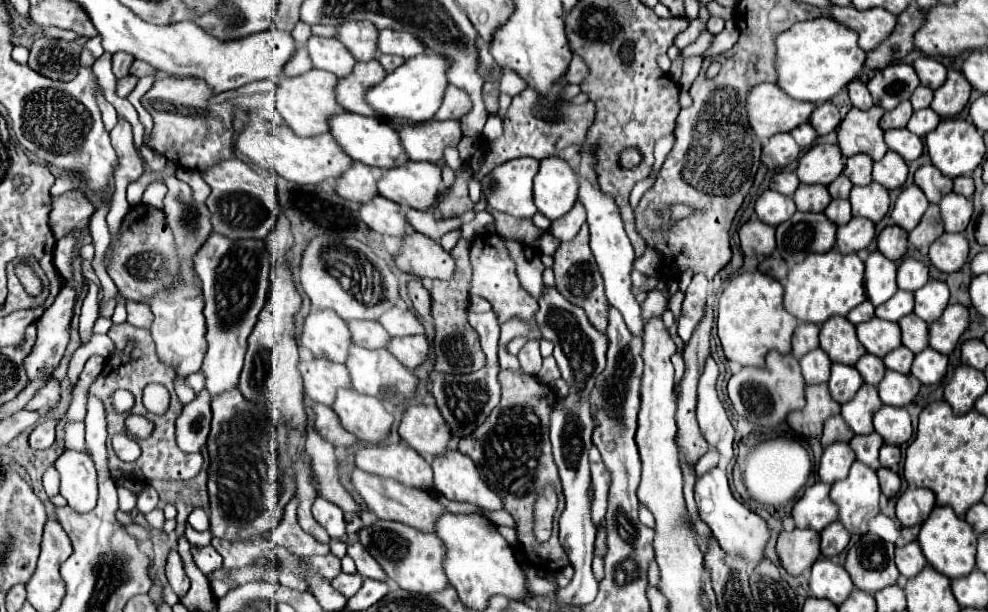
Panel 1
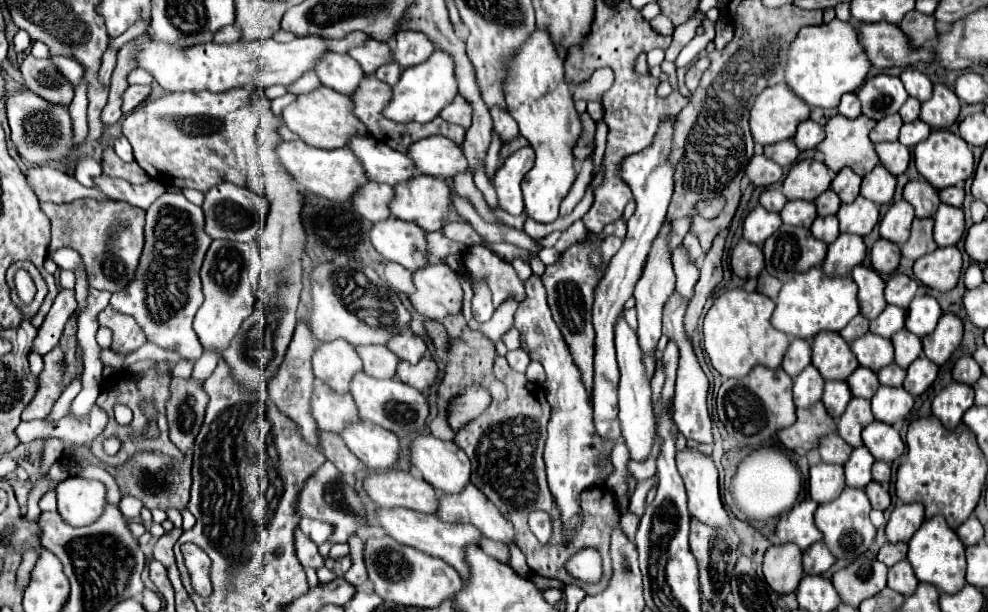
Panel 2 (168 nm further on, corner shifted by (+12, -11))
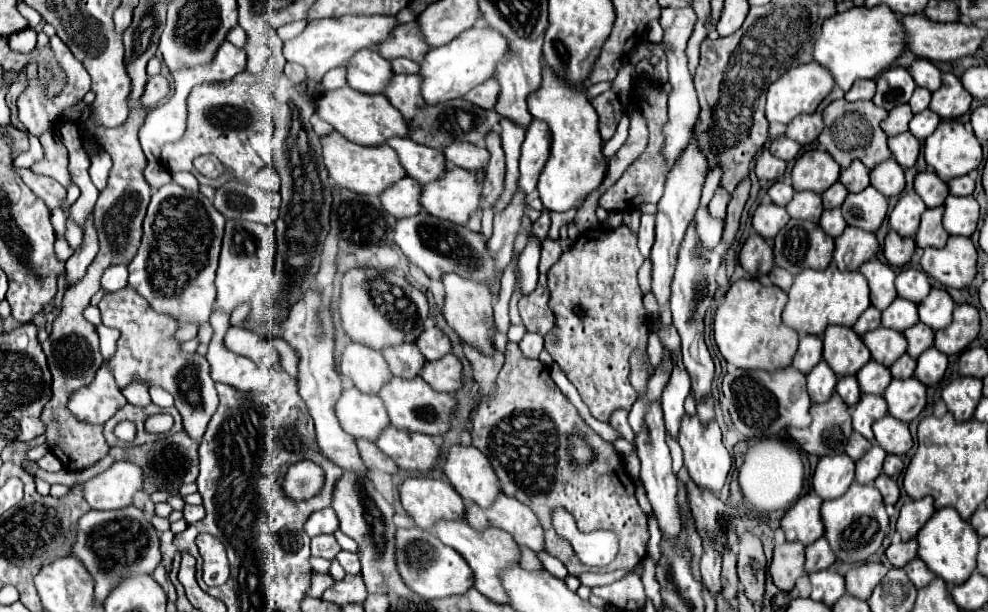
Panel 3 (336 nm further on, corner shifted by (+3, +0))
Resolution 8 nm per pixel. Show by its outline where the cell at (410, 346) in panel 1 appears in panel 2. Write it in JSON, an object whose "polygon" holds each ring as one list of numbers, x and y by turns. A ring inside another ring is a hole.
{"polygon":[[424,356,418,364,402,360,396,378,408,386,414,386,420,392,426,392,438,378,438,364,432,360,432,356]]}

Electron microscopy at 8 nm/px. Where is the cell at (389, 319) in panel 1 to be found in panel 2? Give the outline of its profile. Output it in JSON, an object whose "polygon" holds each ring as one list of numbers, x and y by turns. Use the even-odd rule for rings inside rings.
{"polygon":[[404,330,398,336,394,336,388,342,388,348,400,358,400,360,408,360,410,364,416,364,420,360,420,356,426,354,426,342,416,336,412,330]]}

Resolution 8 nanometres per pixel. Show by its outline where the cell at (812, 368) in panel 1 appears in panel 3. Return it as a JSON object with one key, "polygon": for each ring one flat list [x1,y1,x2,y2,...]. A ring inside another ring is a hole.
{"polygon":[[819,361,809,373,807,373,807,391,813,403,825,403,835,389,837,383,837,375,833,373,833,369,825,363]]}

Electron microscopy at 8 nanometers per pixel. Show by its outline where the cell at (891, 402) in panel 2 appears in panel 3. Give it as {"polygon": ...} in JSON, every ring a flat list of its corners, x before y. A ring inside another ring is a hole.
{"polygon":[[915,377,893,379,889,387,885,389,883,397,887,401,889,415,893,415,899,421,909,423,923,411,927,403,927,389]]}

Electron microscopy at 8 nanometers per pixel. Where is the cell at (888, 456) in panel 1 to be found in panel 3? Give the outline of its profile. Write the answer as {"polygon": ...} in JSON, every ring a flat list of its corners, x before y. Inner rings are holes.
{"polygon":[[887,455,885,457,885,465,883,465,883,473,889,477,897,477,903,471,903,461,897,455]]}

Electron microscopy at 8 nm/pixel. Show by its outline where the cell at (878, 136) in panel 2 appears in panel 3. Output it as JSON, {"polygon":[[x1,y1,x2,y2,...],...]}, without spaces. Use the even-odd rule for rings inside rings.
{"polygon":[[899,105,899,107,893,107,889,111,889,117,885,121,881,121,881,129,891,137,891,135,899,135,899,133,905,133,907,131,907,125,913,117,913,111,909,105]]}

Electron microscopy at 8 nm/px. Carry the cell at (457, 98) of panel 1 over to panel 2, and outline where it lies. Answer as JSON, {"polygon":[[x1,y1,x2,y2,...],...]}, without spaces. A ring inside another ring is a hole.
{"polygon":[[456,96,452,104,448,104,440,116,446,120,446,122,452,122,452,124,458,124,458,126,464,126,468,128,470,122,472,122,472,106,468,106,468,102,462,98,462,96]]}

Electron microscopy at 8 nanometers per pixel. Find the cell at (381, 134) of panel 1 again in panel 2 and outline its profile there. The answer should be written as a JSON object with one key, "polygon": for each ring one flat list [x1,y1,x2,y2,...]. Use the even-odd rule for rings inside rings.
{"polygon":[[352,138,350,148,360,158,366,176,374,182,398,186,416,174,416,168,406,154,392,150,388,144,376,142,374,138]]}

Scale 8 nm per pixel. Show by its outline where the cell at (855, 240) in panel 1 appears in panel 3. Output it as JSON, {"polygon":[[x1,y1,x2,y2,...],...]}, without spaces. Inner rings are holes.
{"polygon":[[847,227,843,235,835,239,833,259,839,271,857,271,865,261,873,259,877,251,879,243,875,233,863,231,859,227]]}

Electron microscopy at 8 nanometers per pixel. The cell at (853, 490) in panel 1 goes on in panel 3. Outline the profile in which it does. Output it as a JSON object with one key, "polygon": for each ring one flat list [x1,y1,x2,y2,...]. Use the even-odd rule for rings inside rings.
{"polygon":[[853,481,849,491,837,499,823,501,821,517,825,525,825,537,833,547,837,559,853,563,869,559,883,543,883,537,889,531,889,517,885,513,885,505,881,493,873,485,861,485]]}

